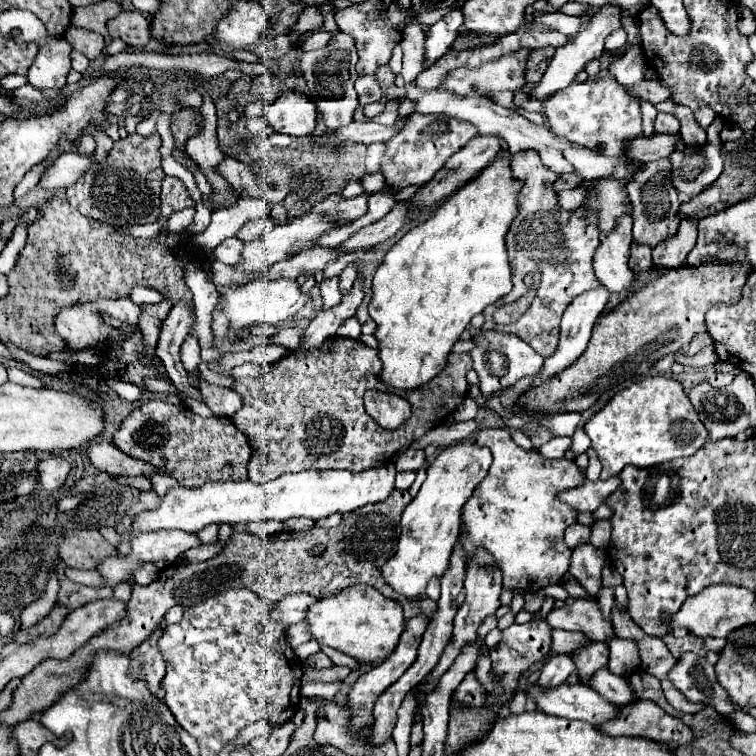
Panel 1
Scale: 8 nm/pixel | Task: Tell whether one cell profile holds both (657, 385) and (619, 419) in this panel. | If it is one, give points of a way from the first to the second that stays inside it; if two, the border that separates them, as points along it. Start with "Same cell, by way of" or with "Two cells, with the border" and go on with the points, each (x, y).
Same cell, by way of (632, 410)

